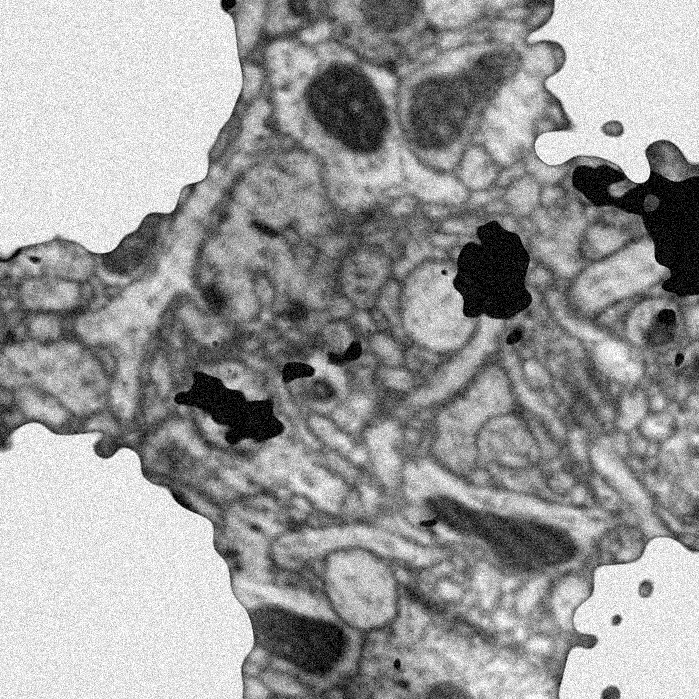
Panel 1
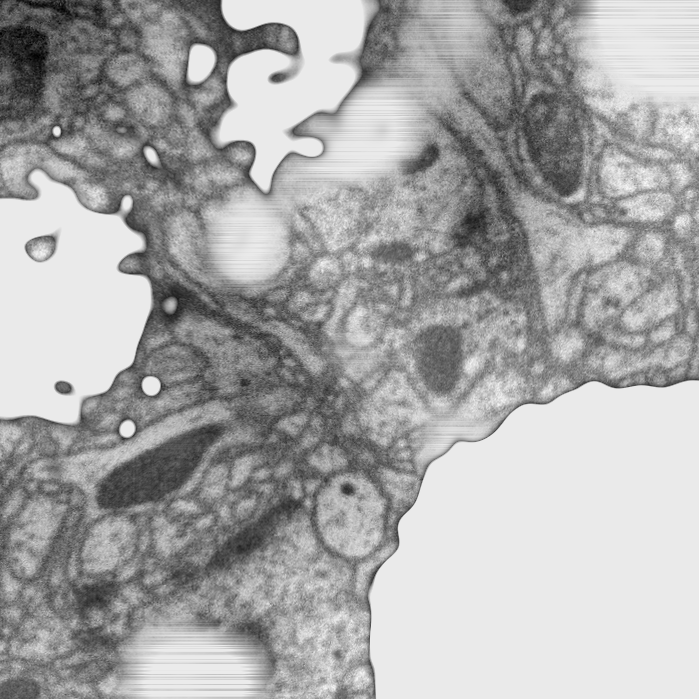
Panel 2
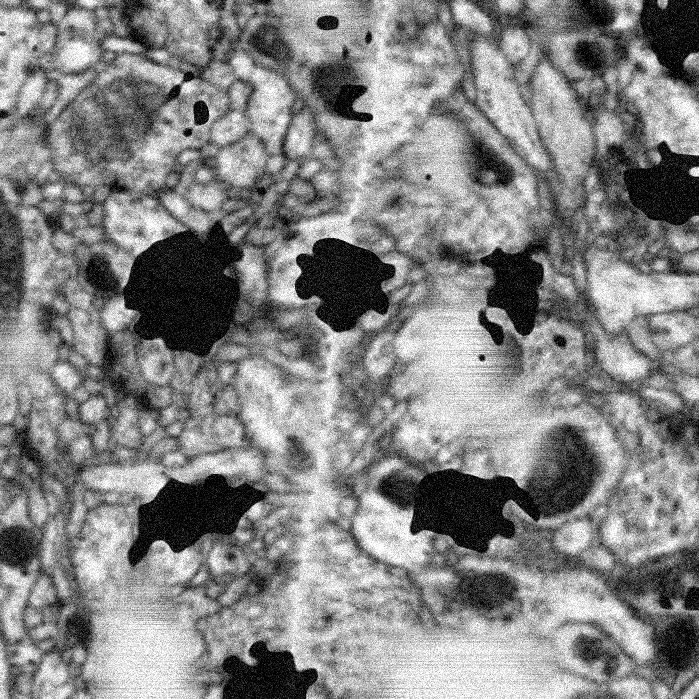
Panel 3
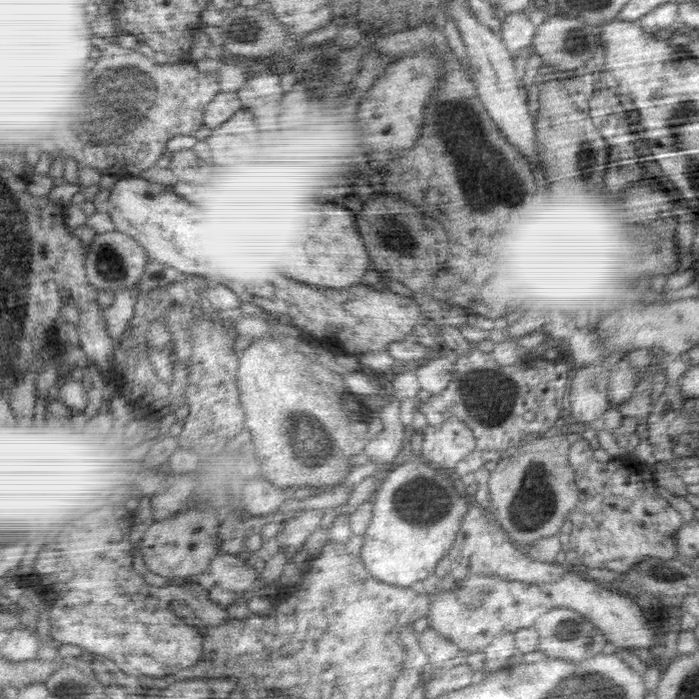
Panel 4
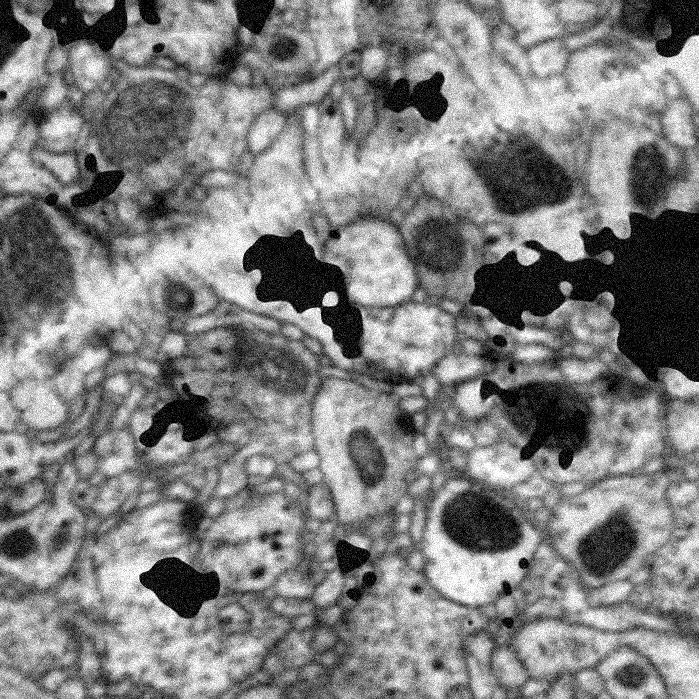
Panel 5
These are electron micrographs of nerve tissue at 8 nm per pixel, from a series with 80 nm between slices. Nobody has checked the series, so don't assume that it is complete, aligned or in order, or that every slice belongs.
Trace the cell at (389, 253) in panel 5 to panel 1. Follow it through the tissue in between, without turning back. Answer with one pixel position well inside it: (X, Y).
(439, 309)

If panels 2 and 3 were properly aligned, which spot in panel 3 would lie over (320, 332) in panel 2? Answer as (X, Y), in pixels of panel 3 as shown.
(364, 344)

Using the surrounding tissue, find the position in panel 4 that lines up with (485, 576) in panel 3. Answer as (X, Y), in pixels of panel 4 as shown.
(476, 584)

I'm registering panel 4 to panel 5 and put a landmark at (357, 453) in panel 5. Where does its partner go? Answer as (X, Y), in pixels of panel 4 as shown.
(295, 431)

